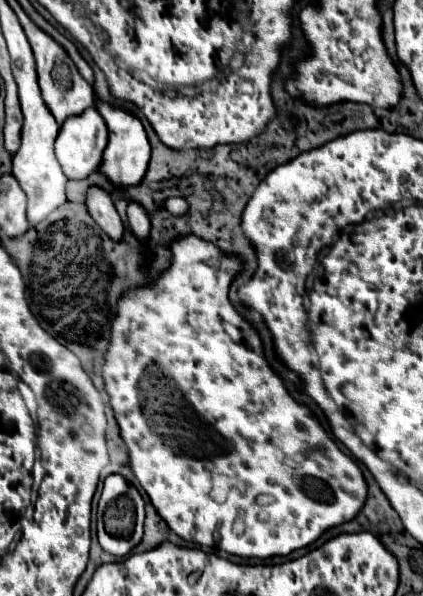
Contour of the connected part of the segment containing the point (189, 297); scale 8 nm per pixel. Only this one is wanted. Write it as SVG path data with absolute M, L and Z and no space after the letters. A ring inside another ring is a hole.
M195 235L177 239L175 243L171 243L171 251L173 251L173 263L171 263L169 271L161 279L155 281L155 285L145 287L145 289L127 291L121 297L121 303L117 307L117 317L113 319L113 325L111 325L109 351L105 355L105 367L103 367L105 389L111 397L111 407L115 411L115 419L119 423L121 437L129 449L131 469L133 469L137 481L141 483L141 487L145 489L145 493L149 495L151 503L157 507L157 513L165 521L169 521L171 531L175 531L185 541L193 541L193 543L199 543L205 547L219 547L225 553L239 555L239 557L259 557L259 559L267 559L273 555L287 555L295 549L307 547L309 543L317 541L325 529L345 523L359 513L359 509L363 507L365 497L367 497L367 485L365 485L363 473L355 465L355 461L349 455L345 455L337 447L337 443L323 431L323 427L311 415L311 411L305 405L299 405L287 393L283 381L267 365L257 333L229 303L229 297L227 297L229 285L231 285L233 277L237 275L237 271L241 269L241 263L237 259L227 257L221 251L217 251L217 247L213 247L213 243L205 243L205 241L197 239ZM225 323L233 323L235 327L241 329L242 342L233 341L225 333L225 327L223 327Z

